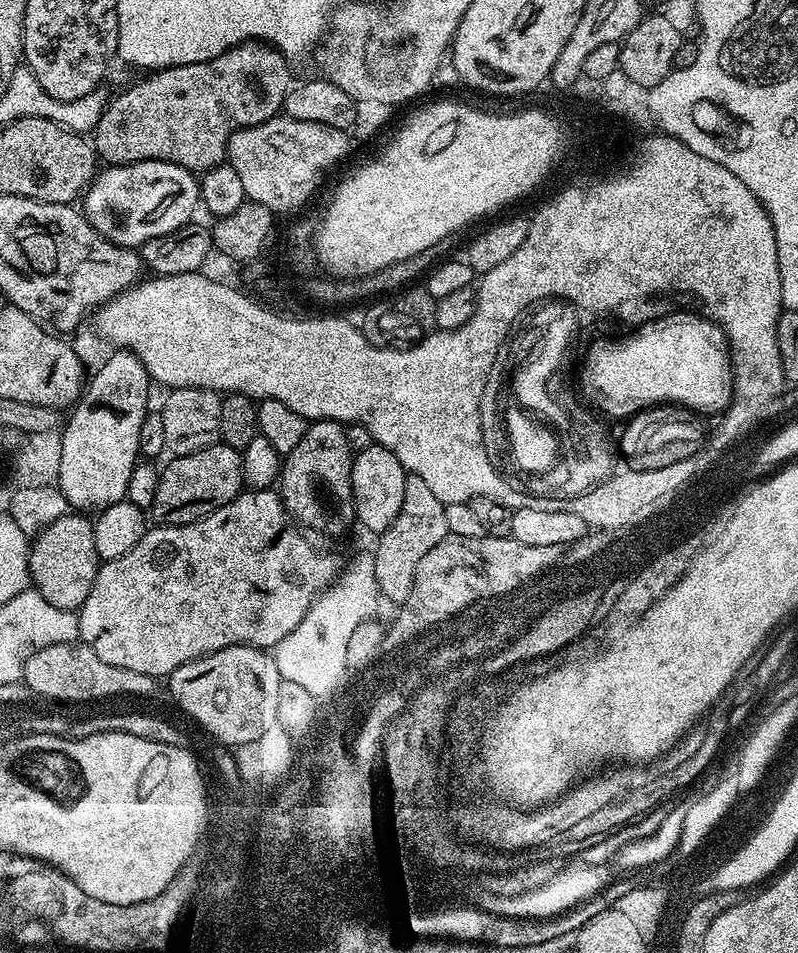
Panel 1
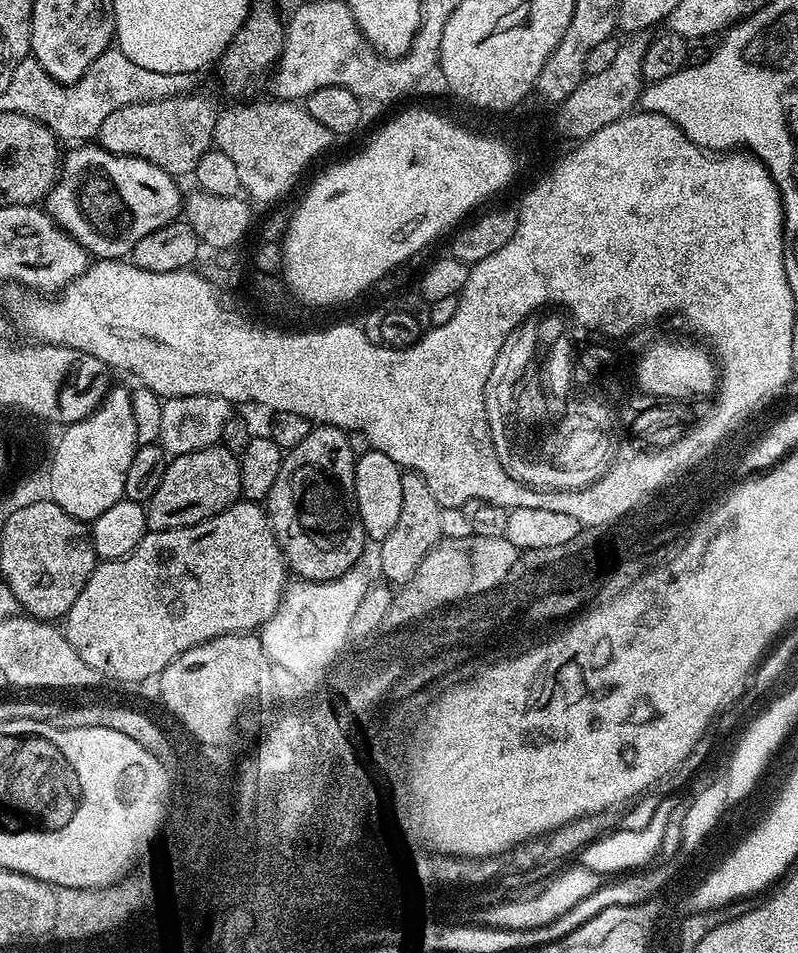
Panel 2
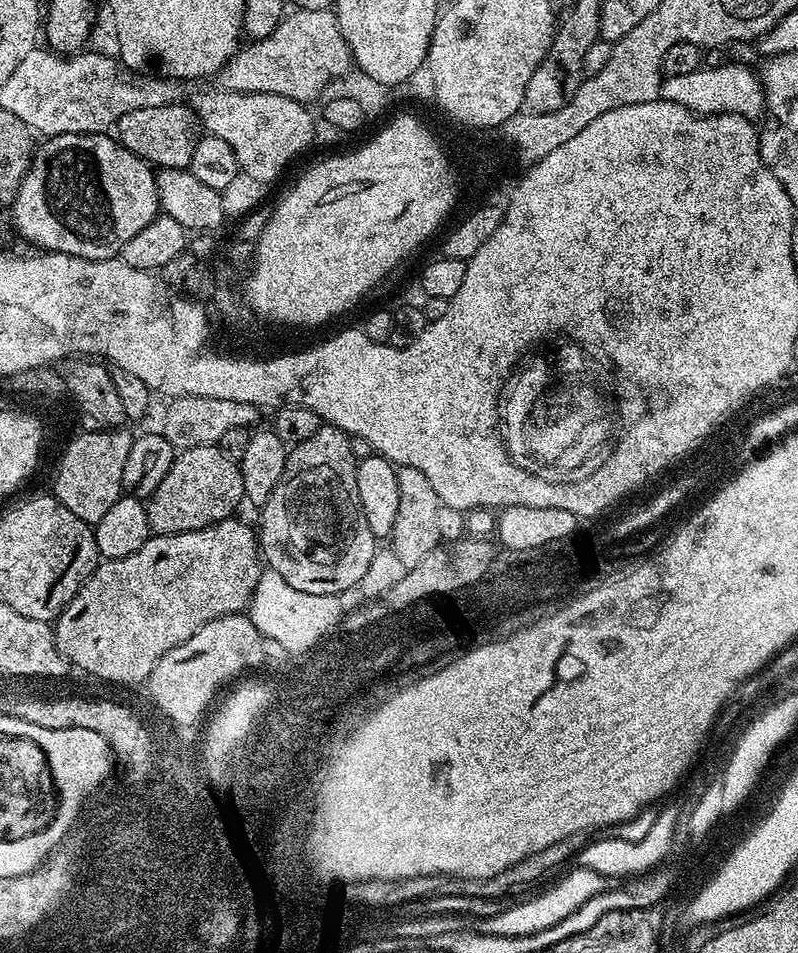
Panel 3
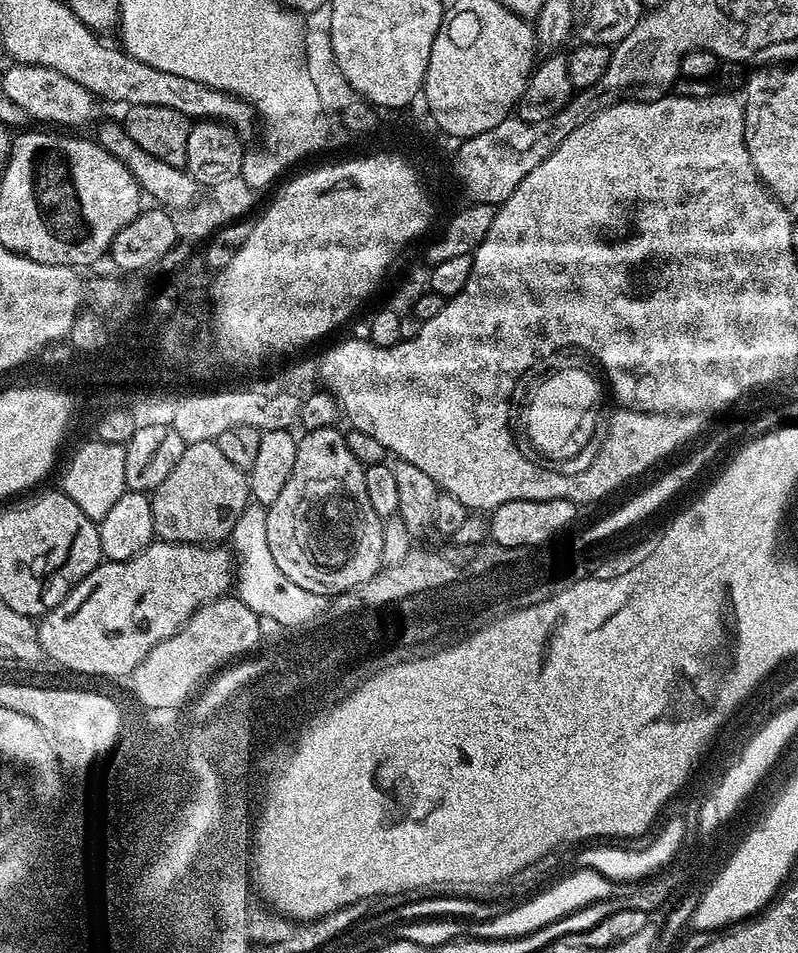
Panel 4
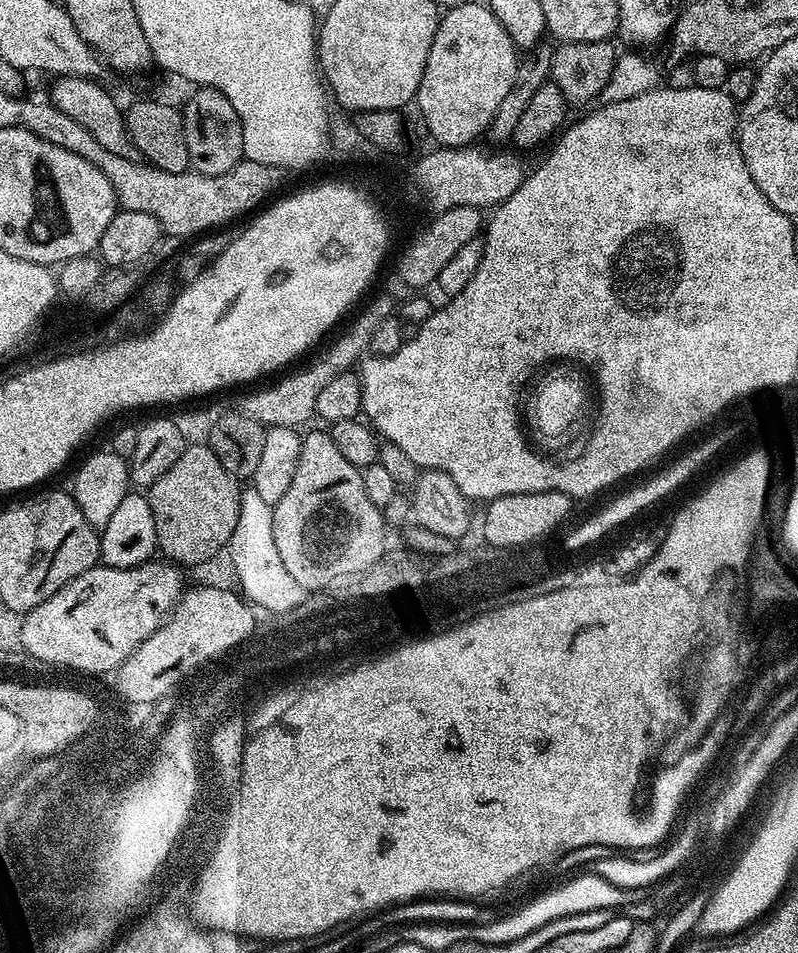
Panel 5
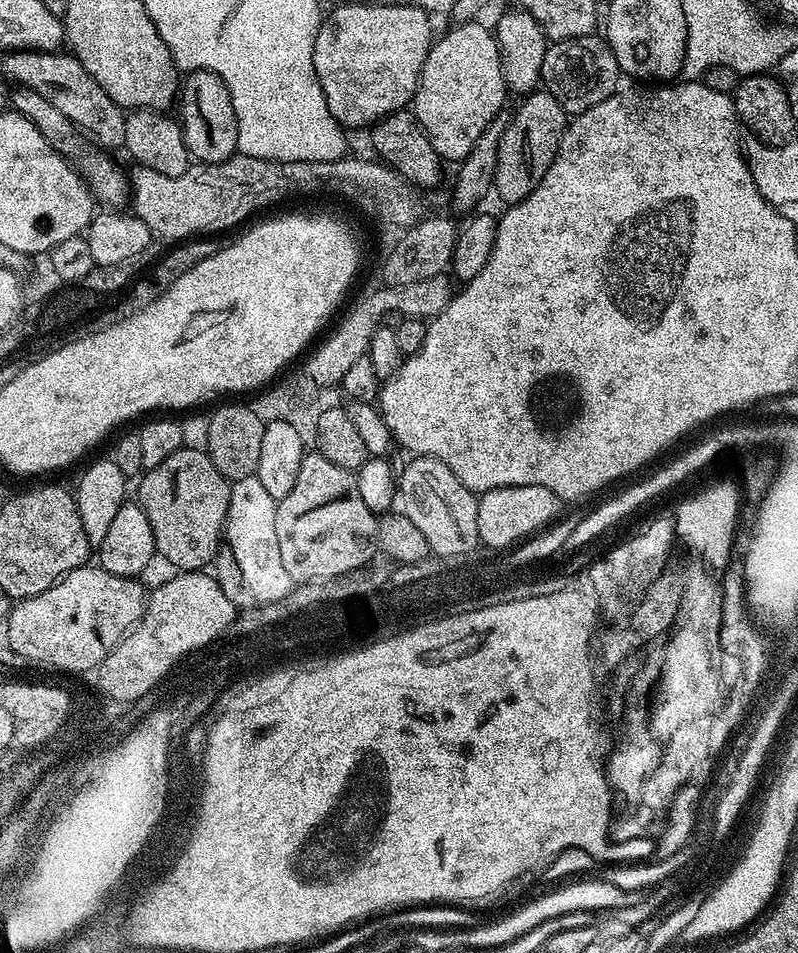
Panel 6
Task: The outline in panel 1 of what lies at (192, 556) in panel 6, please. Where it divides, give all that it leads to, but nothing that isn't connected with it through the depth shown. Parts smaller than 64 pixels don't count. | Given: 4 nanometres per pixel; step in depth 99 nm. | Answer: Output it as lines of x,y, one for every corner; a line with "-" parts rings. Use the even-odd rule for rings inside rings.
217,442
194,454
172,456
169,461
168,465
163,465
158,494
154,494
150,509
151,519
157,525
189,524
200,520
229,504
245,487
243,455
229,444

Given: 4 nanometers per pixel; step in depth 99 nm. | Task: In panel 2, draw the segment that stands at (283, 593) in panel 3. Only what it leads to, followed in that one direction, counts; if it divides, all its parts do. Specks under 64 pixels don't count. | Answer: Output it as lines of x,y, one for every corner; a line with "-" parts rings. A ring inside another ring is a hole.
360,566
352,568
346,574
333,580
300,580
289,583
284,589
284,599
280,610
272,615
258,632
269,660
287,665
288,668
296,669
296,671
306,670
307,667
321,668
321,665
328,663
333,653
336,653
336,647
343,643
348,620
351,620
357,600
360,600
360,595
364,592
364,586
365,579
364,575
360,574

